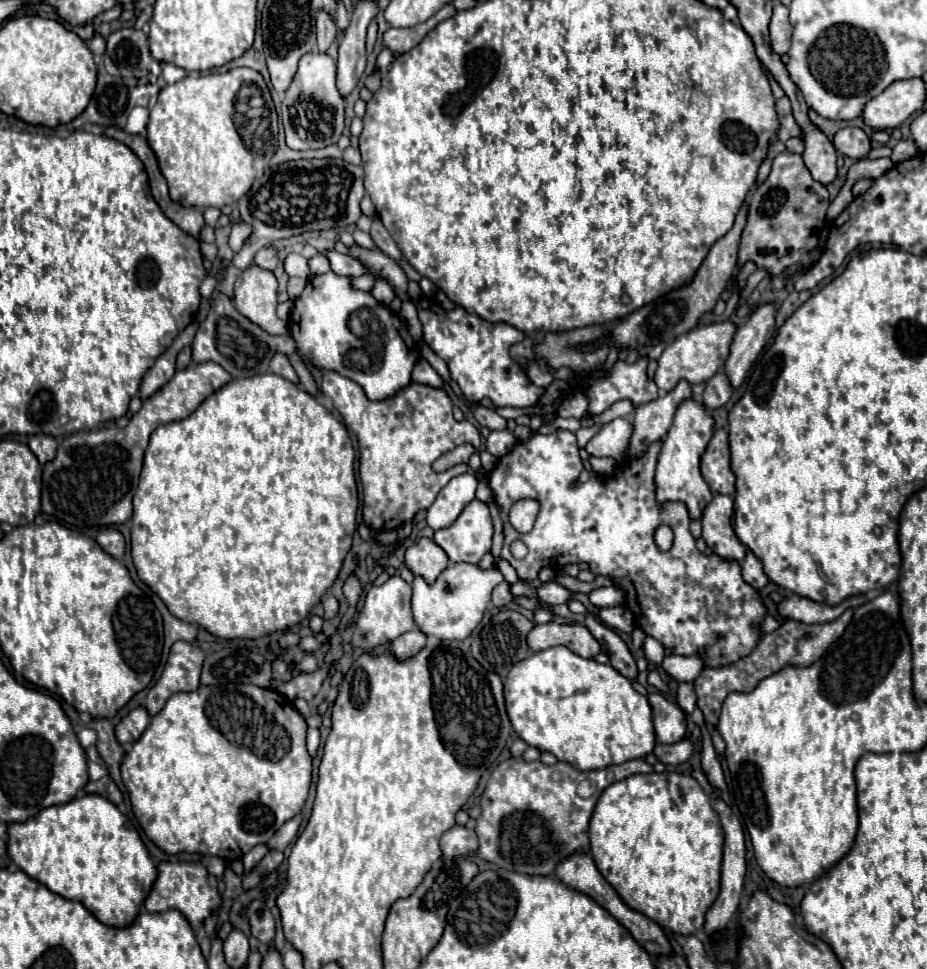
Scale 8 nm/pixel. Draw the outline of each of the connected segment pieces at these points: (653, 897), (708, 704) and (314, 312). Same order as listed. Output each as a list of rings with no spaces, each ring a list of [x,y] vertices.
[[[677,772],[635,774],[611,784],[589,822],[589,850],[623,902],[675,934],[695,934],[719,894],[723,830],[695,778]]]
[[[849,608],[837,620],[825,622],[825,624],[803,624],[797,620],[787,620],[779,630],[765,634],[761,638],[761,642],[757,644],[757,648],[743,660],[739,660],[731,666],[725,666],[725,668],[703,670],[697,676],[697,680],[693,682],[693,686],[697,692],[697,706],[701,708],[705,722],[711,726],[717,726],[721,704],[729,692],[749,692],[751,688],[755,688],[755,684],[759,684],[759,680],[771,676],[773,672],[777,672],[779,668],[783,668],[787,664],[807,666],[807,664],[813,664],[815,660],[819,660],[823,656],[823,652],[843,634],[847,624],[851,622],[851,616],[853,616],[853,610]]]
[[[333,270],[311,276],[309,290],[295,300],[295,310],[289,318],[291,336],[295,338],[299,352],[311,360],[317,368],[331,368],[341,376],[347,376],[363,386],[369,400],[385,400],[411,384],[411,370],[419,360],[419,348],[411,338],[405,322],[393,314],[387,306],[379,304],[371,292],[361,292],[351,286],[349,276],[339,276]]]

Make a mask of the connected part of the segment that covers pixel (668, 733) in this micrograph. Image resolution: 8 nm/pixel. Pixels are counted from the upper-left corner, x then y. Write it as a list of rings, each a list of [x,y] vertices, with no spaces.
[[[649,694],[649,704],[653,710],[653,724],[655,724],[655,734],[661,744],[675,744],[683,740],[685,730],[687,730],[687,720],[685,712],[663,698],[661,694]]]

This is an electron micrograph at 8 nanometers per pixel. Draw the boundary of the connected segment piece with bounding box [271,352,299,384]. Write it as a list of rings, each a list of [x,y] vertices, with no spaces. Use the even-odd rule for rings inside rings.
[[[275,352],[275,356],[271,358],[271,370],[275,374],[279,374],[279,376],[295,382],[295,384],[299,384],[299,378],[297,378],[297,374],[295,374],[295,370],[293,370],[293,366],[291,366],[291,362],[289,362],[289,358],[285,354]]]

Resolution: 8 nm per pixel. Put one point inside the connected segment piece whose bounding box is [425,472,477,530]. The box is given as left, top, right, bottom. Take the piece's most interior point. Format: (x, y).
(452, 499)

